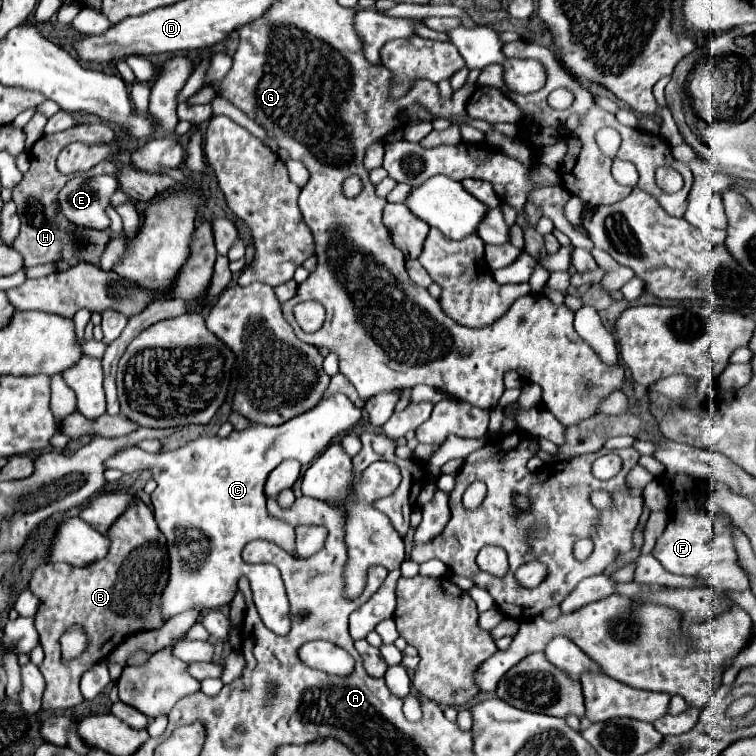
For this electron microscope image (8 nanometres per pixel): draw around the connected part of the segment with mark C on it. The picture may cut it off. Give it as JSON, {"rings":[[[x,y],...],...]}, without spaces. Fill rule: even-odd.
{"rings":[[[334,394],[330,398],[324,398],[318,408],[312,408],[310,412],[304,412],[302,416],[296,416],[280,426],[262,426],[262,424],[250,424],[244,430],[232,430],[230,436],[218,438],[218,436],[202,436],[178,450],[172,452],[160,452],[160,454],[148,454],[138,448],[128,448],[118,452],[118,456],[110,456],[104,466],[106,468],[122,468],[122,458],[126,468],[150,468],[152,478],[156,480],[156,490],[152,492],[152,508],[154,518],[158,524],[158,530],[166,536],[166,550],[168,550],[168,582],[162,590],[162,604],[160,614],[164,620],[170,620],[182,612],[188,610],[208,610],[208,608],[222,608],[228,606],[238,592],[238,580],[246,576],[250,580],[252,592],[254,592],[254,604],[262,612],[262,622],[266,628],[270,628],[274,634],[286,634],[290,630],[290,604],[286,600],[284,584],[280,578],[278,568],[272,564],[248,564],[242,560],[242,548],[250,540],[268,540],[274,544],[280,544],[286,552],[294,552],[294,528],[290,524],[274,520],[266,512],[266,494],[264,484],[268,474],[284,460],[294,458],[302,466],[310,464],[328,444],[334,436],[350,430],[360,422],[362,410],[352,404],[352,400],[344,394]]]}

